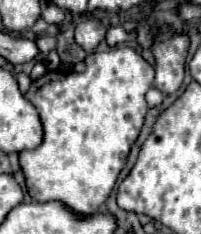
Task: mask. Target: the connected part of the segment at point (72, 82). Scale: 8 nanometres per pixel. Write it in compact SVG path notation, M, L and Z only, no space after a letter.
M111 48L109 52L95 52L91 56L85 58L85 64L87 64L87 70L85 72L59 72L59 70L53 70L53 72L47 72L45 76L41 76L39 80L35 80L29 88L29 92L25 94L25 98L37 108L39 116L41 116L41 124L43 124L43 142L37 146L37 148L31 148L31 150L21 150L19 152L19 166L23 170L23 176L25 176L25 184L27 184L27 192L29 196L35 200L35 202L61 202L63 206L67 206L75 216L79 218L89 218L93 216L99 206L105 202L105 198L109 198L115 182L117 182L117 176L119 172L123 170L125 166L125 160L127 160L127 154L129 154L129 148L131 144L137 140L137 134L143 126L143 118L145 118L145 112L147 112L147 100L145 100L145 92L153 86L153 68L131 48Z

